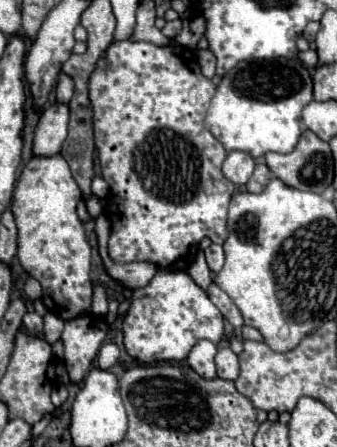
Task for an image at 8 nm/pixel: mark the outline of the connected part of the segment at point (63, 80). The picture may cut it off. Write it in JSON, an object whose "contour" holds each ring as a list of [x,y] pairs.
{"contour":[[[60,73],[60,79],[58,79],[58,87],[56,87],[56,101],[58,103],[68,103],[70,97],[74,93],[74,81],[70,81],[68,75]]]}

